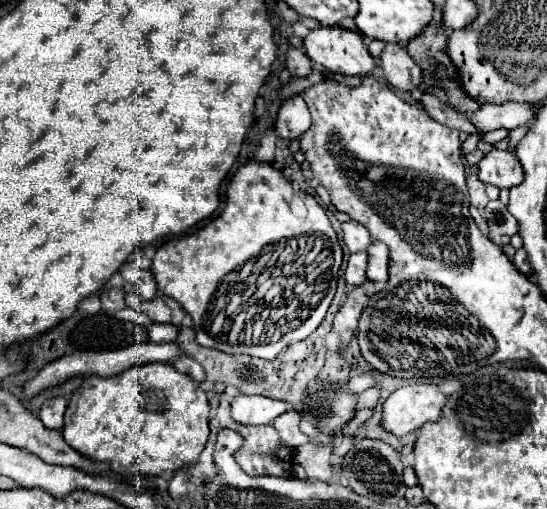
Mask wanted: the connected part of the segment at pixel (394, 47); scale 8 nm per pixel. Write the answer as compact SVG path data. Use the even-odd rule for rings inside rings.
M386 44L380 58L386 82L394 90L412 92L420 86L420 68L410 60L410 54L402 44Z

